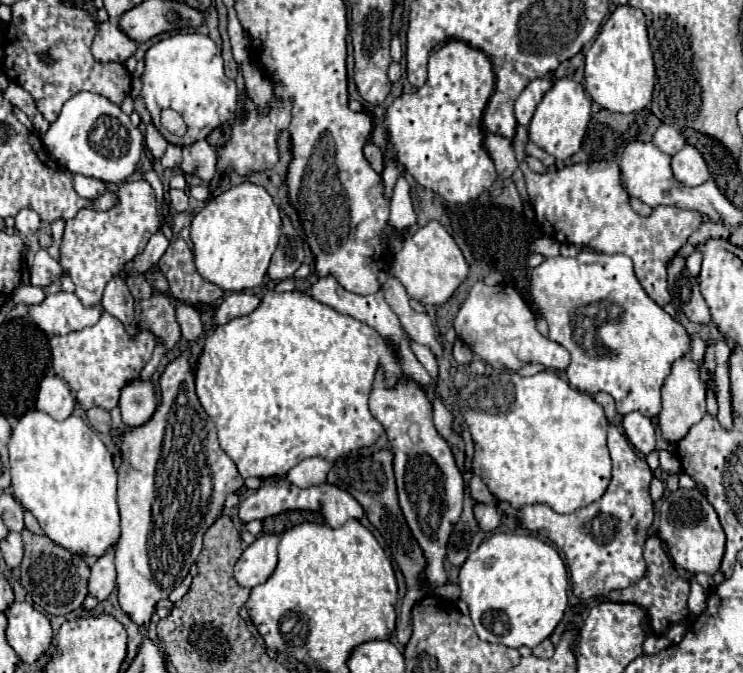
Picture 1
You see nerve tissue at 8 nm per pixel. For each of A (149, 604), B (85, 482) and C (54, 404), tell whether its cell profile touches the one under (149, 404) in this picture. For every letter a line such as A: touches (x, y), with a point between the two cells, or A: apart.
A: touches (153, 410)
B: apart
C: apart

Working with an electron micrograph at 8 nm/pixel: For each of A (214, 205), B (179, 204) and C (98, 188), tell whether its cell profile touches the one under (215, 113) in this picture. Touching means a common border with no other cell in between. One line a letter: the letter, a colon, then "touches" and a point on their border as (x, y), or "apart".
A: apart
B: apart
C: apart

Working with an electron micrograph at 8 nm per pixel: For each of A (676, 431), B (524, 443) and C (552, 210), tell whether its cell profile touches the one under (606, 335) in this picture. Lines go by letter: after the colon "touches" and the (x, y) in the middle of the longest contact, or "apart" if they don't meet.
A: touches (669, 374)
B: touches (576, 387)
C: touches (633, 271)

